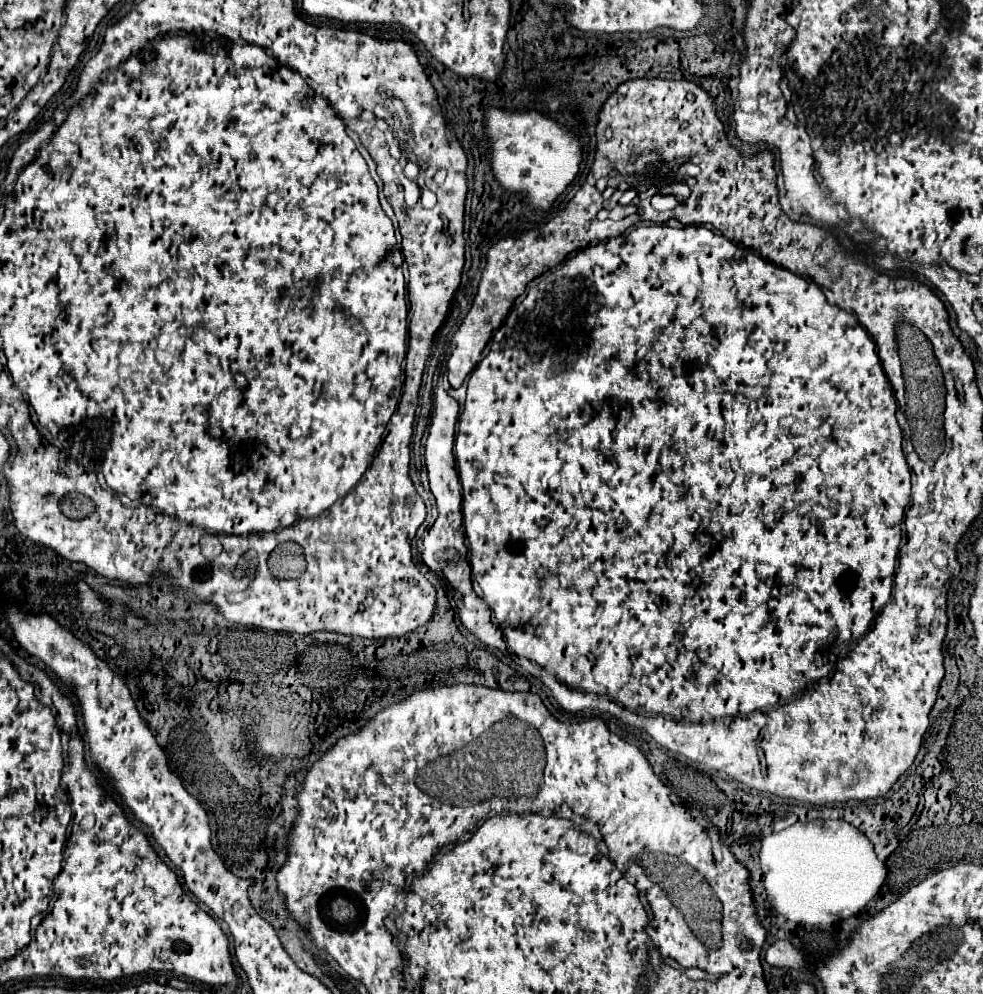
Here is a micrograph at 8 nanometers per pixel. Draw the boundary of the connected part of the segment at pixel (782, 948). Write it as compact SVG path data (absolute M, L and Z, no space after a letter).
M777 940L767 948L765 960L771 966L785 966L785 968L801 968L803 966L803 956L791 946L789 940Z

